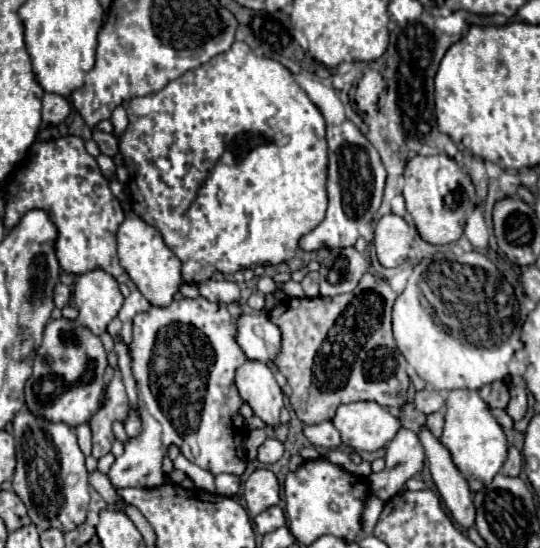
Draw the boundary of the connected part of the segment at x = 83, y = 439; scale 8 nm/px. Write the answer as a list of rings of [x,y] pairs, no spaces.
[[[82,423],[76,427],[76,435],[78,435],[78,445],[82,449],[84,455],[92,453],[92,429],[88,423]]]

